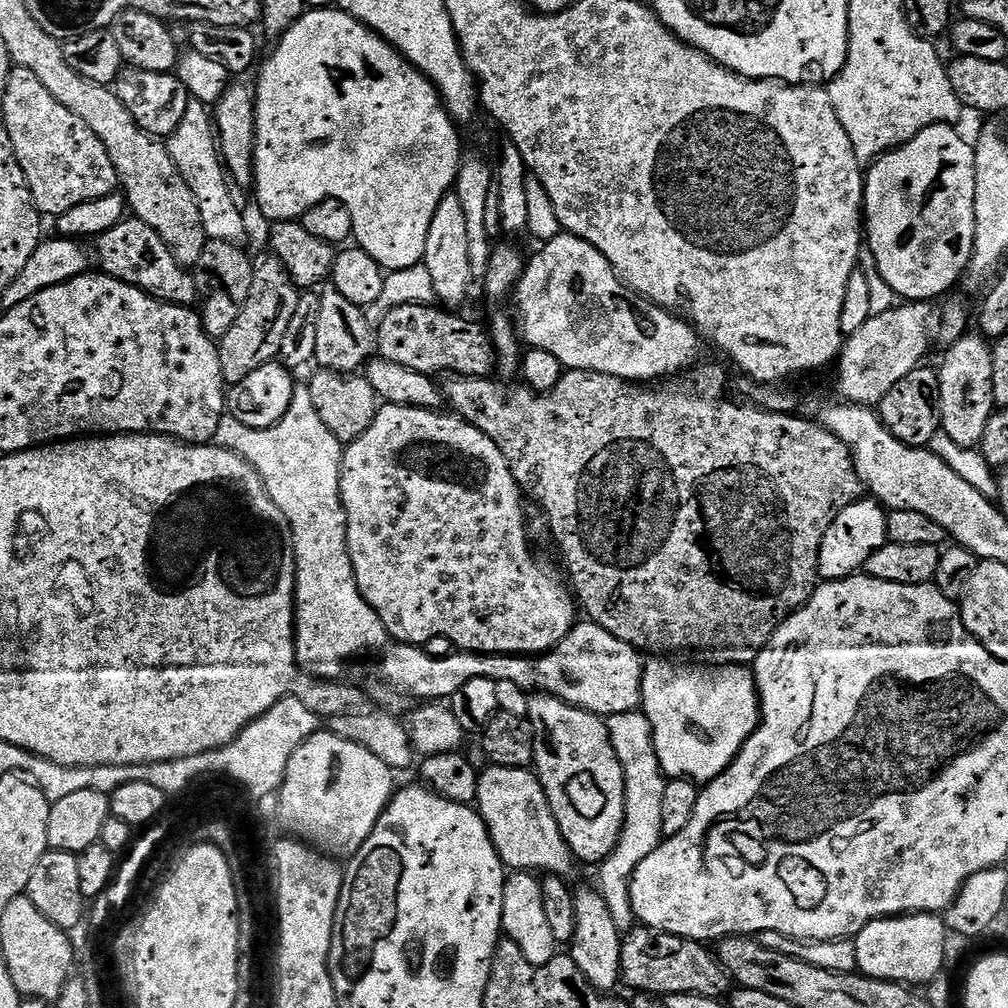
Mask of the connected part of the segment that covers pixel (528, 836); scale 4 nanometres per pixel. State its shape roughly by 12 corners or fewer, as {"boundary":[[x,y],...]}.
{"boundary":[[531,769],[480,775],[478,815],[505,869],[571,877]]}

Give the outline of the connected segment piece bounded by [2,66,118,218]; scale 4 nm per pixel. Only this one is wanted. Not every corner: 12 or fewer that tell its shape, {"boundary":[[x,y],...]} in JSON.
{"boundary":[[13,67],[2,118],[37,212],[117,191],[98,134]]}

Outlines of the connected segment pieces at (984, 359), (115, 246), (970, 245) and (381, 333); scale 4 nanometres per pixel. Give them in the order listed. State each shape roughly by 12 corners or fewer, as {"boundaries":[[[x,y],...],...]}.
{"boundaries":[[[965,334],[938,364],[940,426],[975,449],[997,407],[989,341]],[[146,222],[95,241],[103,275],[167,304],[197,303],[196,277]],[[935,124],[867,169],[880,276],[932,302],[974,250],[973,145]],[[431,304],[378,324],[383,359],[433,378],[493,375],[485,325]]]}

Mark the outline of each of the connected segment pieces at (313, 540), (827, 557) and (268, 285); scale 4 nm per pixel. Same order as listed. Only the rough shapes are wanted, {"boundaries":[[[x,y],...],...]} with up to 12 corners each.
{"boundaries":[[[307,383],[273,428],[226,414],[292,527],[297,665],[390,640],[358,590],[342,442]],[[855,500],[826,530],[819,579],[847,580],[888,543],[888,512]],[[274,255],[219,341],[225,385],[280,356],[302,292]]]}

